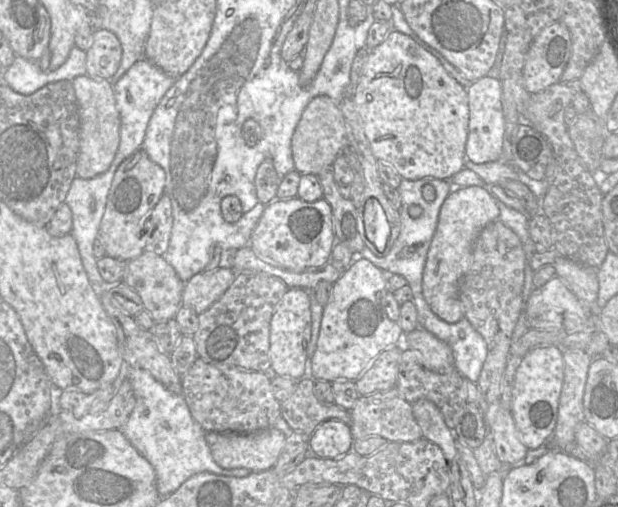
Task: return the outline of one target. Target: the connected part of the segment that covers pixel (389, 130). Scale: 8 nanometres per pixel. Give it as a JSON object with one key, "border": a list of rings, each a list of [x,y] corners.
{"border":[[[392,31],[380,45],[369,49],[360,80],[352,88],[352,98],[373,156],[392,166],[402,179],[432,177],[449,181],[464,168],[468,160],[465,155],[469,123],[467,89],[411,37]]]}

